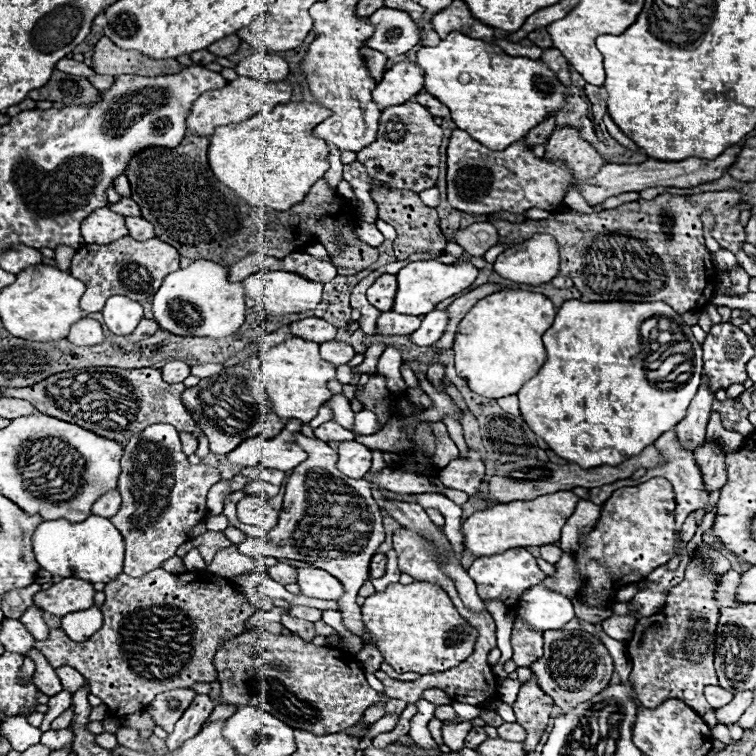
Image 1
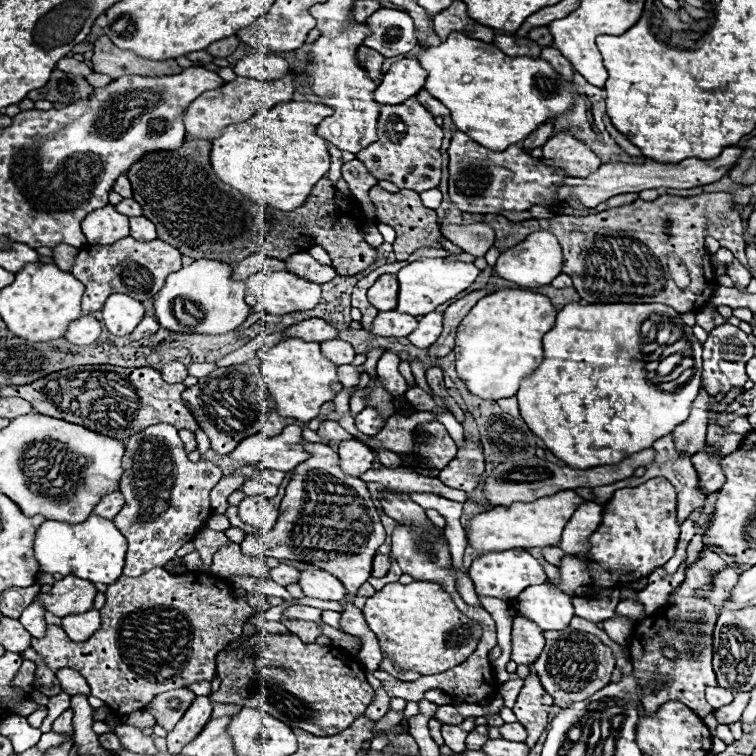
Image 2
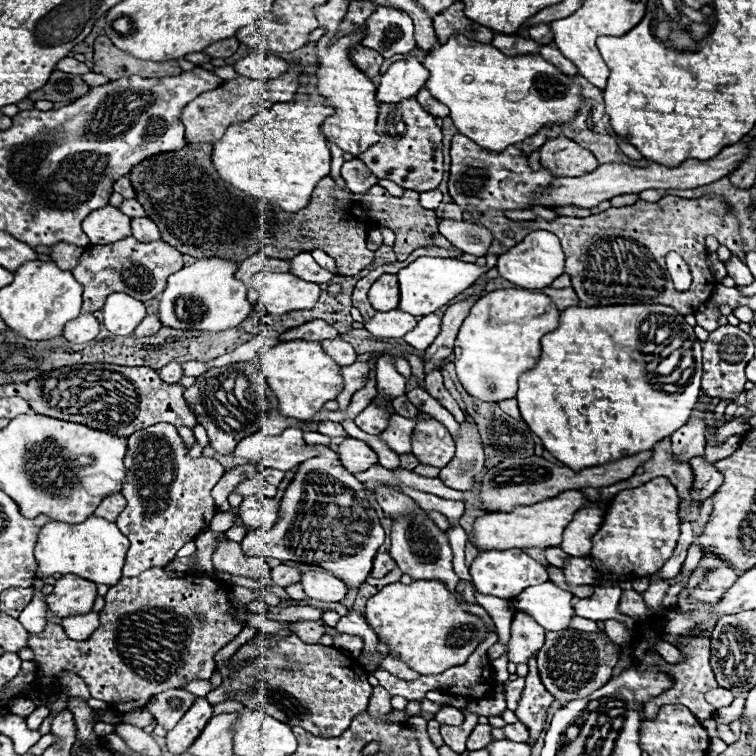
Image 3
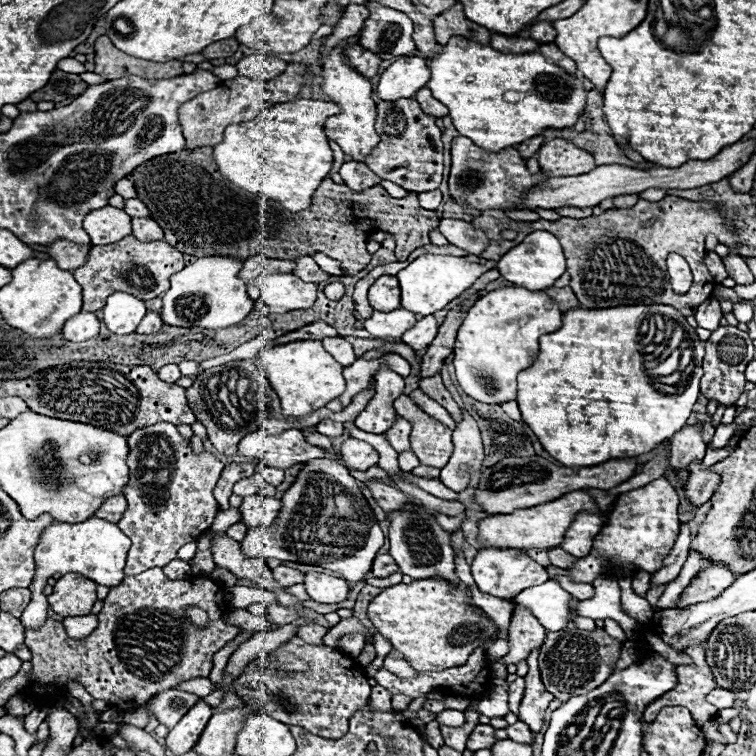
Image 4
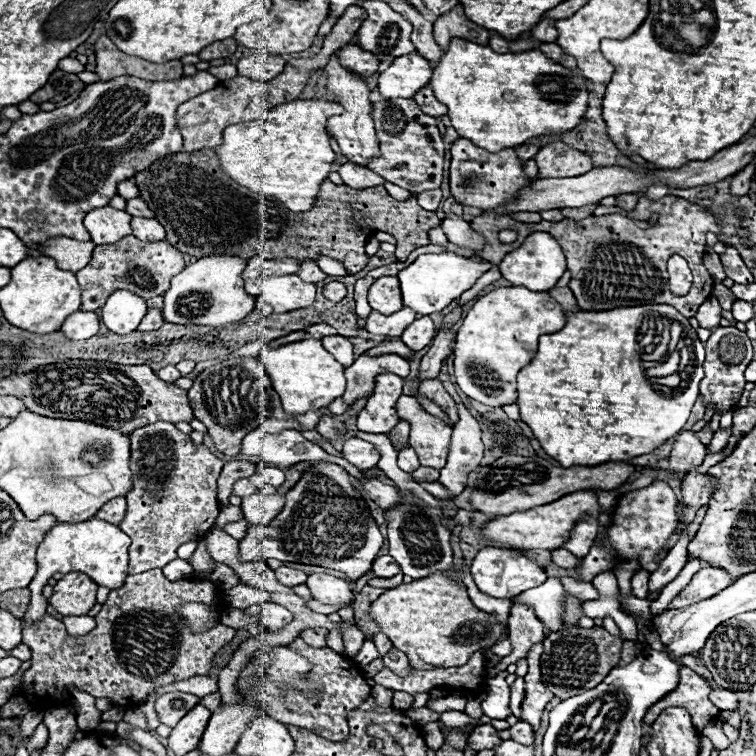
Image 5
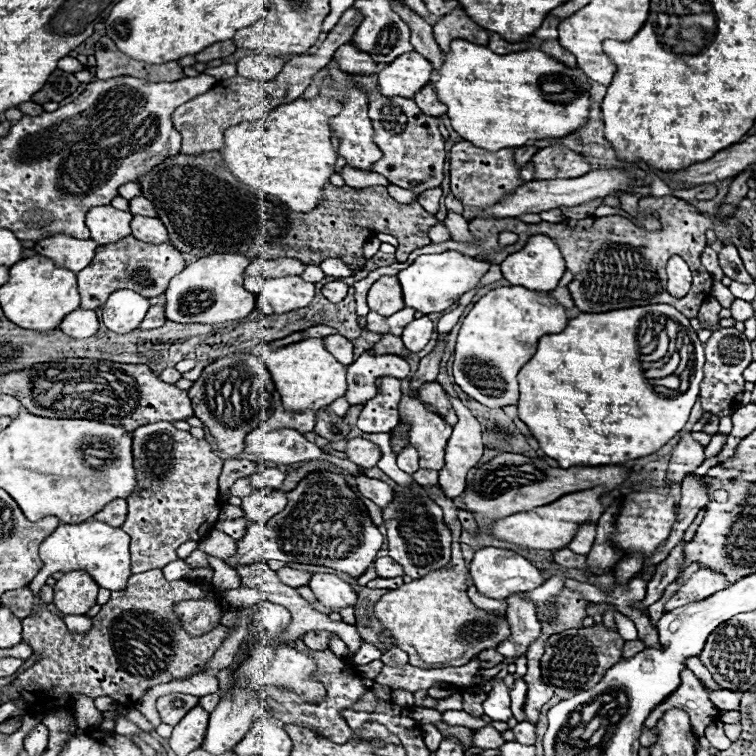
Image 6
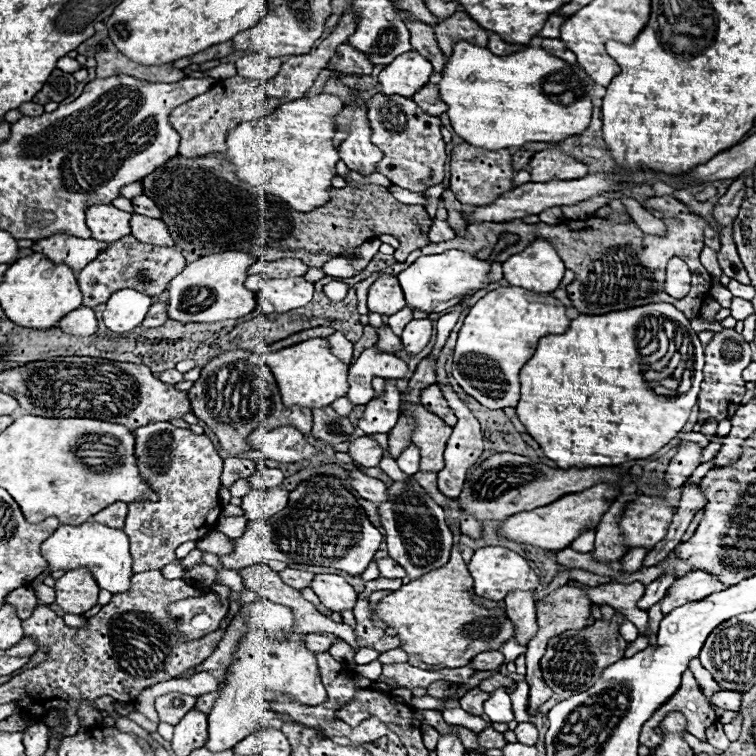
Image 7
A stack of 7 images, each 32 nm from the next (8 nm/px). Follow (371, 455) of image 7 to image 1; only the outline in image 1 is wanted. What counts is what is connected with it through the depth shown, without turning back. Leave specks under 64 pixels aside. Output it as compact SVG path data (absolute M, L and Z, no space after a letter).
M340 442L338 444L338 470L350 478L362 478L372 464L372 454L366 446L358 442Z

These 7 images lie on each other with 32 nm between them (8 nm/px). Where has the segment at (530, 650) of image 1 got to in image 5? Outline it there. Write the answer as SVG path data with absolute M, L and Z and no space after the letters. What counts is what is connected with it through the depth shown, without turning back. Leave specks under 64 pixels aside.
M512 598L512 608L510 608L510 618L508 618L508 640L512 644L512 654L504 656L500 663L486 670L488 679L495 677L500 670L506 670L508 664L516 664L518 660L526 658L526 652L538 642L544 640L544 626L542 622L534 616L534 610L526 604L516 602Z

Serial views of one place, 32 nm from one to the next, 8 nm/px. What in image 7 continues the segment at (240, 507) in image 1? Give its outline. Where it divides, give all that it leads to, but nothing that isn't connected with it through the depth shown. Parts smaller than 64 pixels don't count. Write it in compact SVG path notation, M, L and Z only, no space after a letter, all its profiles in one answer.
M282 486L252 490L242 498L242 510L248 520L266 520L280 512L288 502L288 490Z

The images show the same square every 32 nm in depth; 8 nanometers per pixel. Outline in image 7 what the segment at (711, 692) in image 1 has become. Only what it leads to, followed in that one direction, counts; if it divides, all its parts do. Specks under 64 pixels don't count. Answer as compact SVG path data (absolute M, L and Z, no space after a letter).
M720 690L720 692L714 692L710 702L722 710L732 710L732 712L738 712L740 710L740 698L742 698L742 692L734 692L734 690Z

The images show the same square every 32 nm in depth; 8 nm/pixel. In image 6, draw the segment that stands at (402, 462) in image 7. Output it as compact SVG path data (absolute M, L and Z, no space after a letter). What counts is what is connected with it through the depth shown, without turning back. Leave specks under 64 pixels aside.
M407 446L397 455L397 465L400 470L414 474L418 470L418 452L413 446Z

